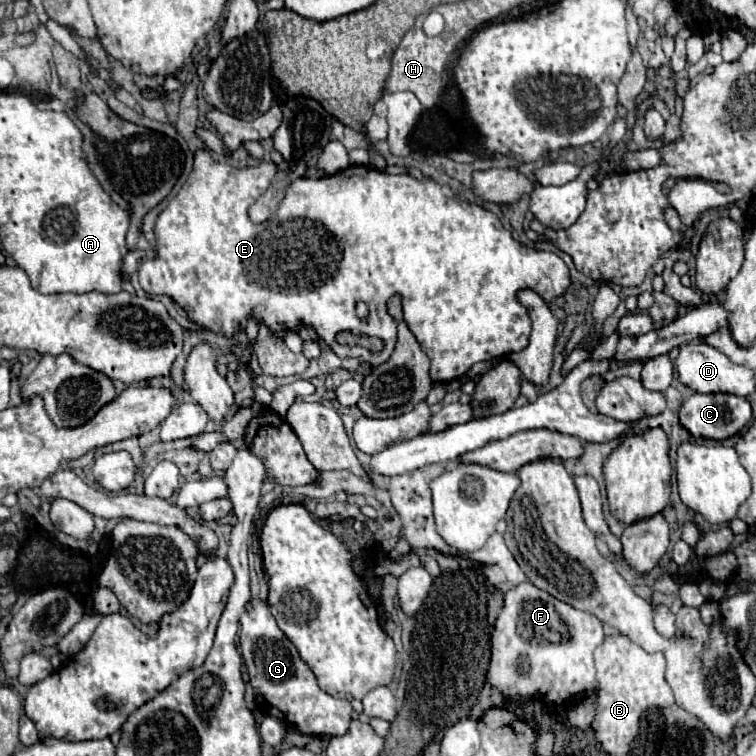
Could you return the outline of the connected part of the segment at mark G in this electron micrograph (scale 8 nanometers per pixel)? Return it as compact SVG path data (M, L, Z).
M253 598L245 614L241 616L241 636L239 636L241 656L245 660L249 682L255 692L257 706L279 720L295 724L301 734L311 736L343 736L349 730L351 722L351 702L329 696L317 686L317 680L299 658L295 646L279 630L273 614L269 612L267 602Z

